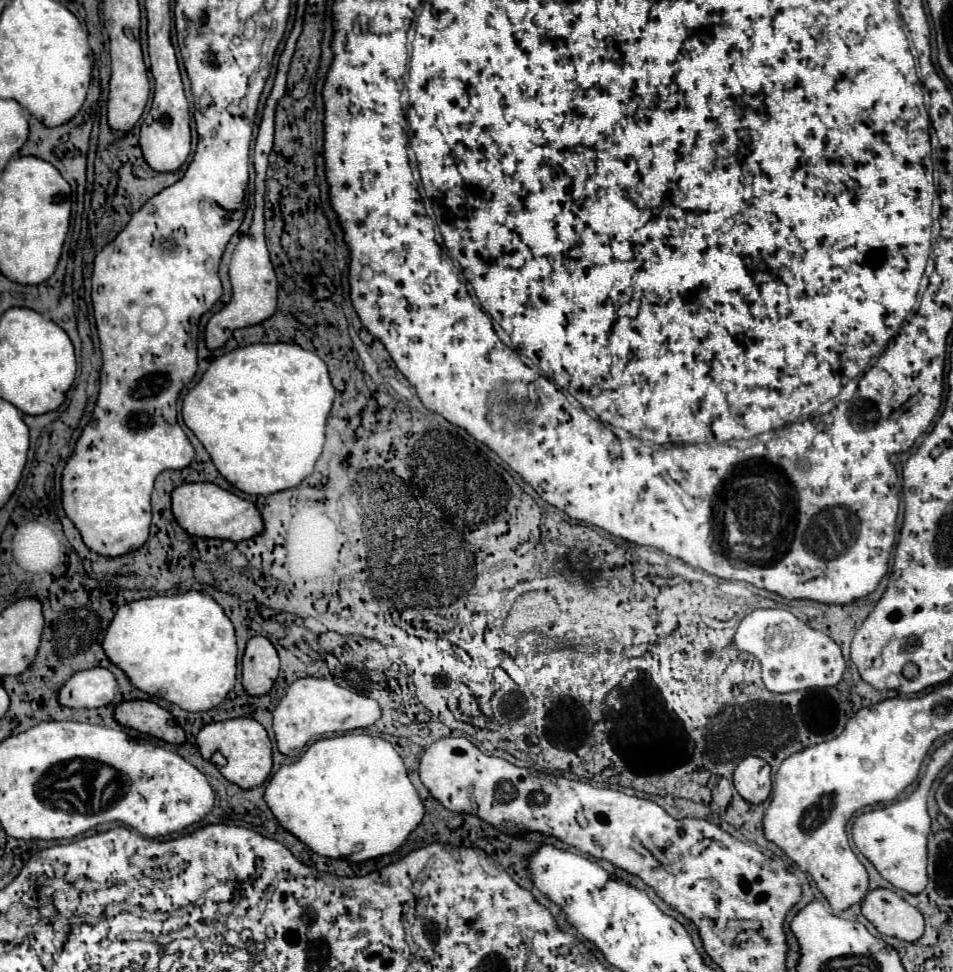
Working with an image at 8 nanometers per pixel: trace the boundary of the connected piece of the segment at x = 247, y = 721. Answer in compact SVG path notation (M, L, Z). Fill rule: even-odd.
M233 718L225 722L213 722L201 728L197 734L197 746L205 760L211 760L215 752L221 752L227 758L227 766L223 768L223 776L229 782L235 782L241 788L255 788L267 780L273 768L271 760L271 740L265 728L253 718Z

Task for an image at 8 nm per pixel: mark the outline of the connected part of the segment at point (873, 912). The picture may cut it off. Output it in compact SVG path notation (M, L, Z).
M877 888L863 900L863 916L885 936L915 942L925 932L921 912L893 890Z

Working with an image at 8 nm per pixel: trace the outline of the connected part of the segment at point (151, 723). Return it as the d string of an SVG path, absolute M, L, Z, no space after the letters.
M129 700L119 704L115 720L171 744L185 742L185 730L175 722L175 718L165 708L149 700Z

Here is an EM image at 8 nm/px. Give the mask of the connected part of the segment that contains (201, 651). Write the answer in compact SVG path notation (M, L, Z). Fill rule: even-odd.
M199 590L175 596L143 598L121 606L107 628L103 650L109 660L131 678L135 688L161 696L187 712L201 712L219 706L233 690L237 678L237 642L233 622L209 594Z

